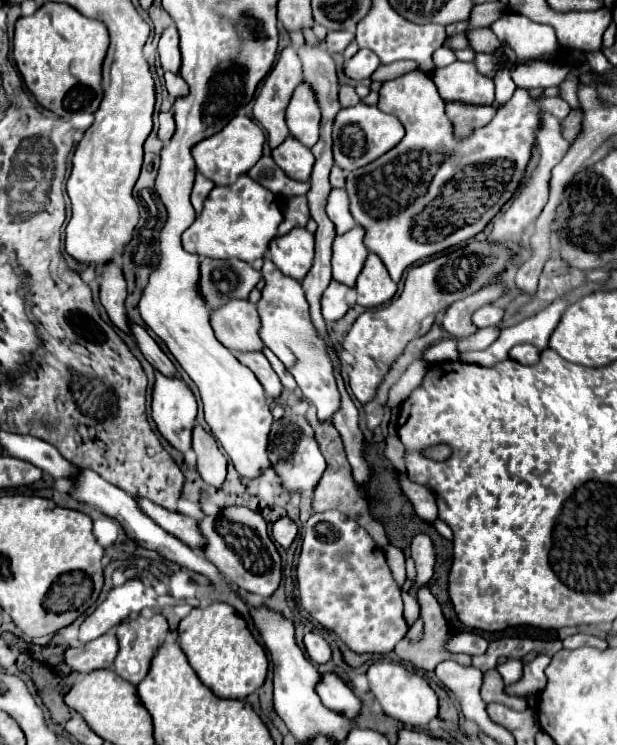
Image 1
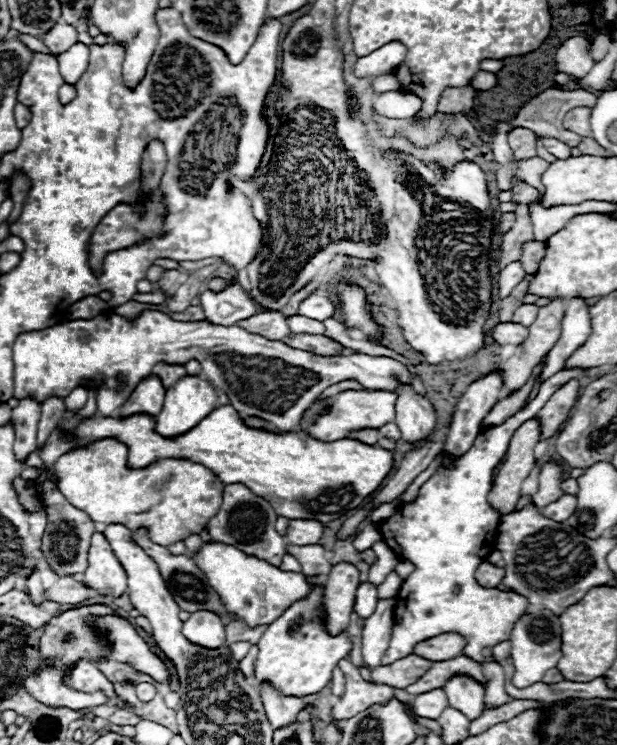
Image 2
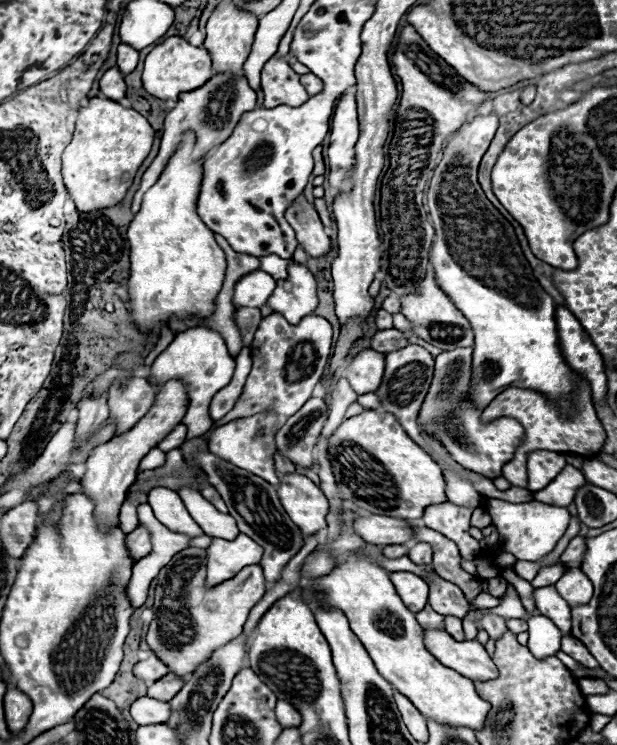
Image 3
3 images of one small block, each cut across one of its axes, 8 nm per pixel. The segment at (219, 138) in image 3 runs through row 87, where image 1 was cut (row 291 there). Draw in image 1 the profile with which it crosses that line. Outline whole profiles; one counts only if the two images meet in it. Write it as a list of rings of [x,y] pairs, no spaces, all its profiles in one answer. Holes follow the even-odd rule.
[[[240,258],[200,260],[200,292],[210,310],[222,306],[232,298],[248,298],[260,274]]]

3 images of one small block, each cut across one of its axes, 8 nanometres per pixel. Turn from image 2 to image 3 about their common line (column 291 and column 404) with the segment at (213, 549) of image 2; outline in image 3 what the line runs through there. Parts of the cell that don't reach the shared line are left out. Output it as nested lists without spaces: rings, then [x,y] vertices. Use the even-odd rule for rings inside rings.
[[[390,572],[390,580],[410,612],[420,612],[428,604],[428,584],[412,572]]]

